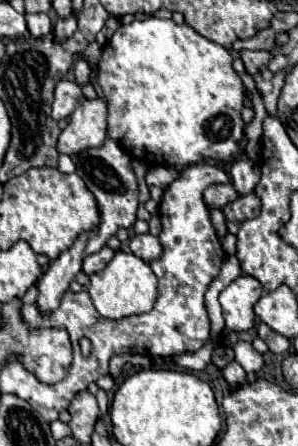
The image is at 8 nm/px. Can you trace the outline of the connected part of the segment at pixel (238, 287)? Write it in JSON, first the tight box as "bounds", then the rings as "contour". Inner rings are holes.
{"bounds":[219,275,261,331],"contour":[[[239,275],[221,291],[219,303],[223,307],[223,319],[229,331],[247,331],[255,325],[253,305],[261,293],[261,283],[251,275]]]}

